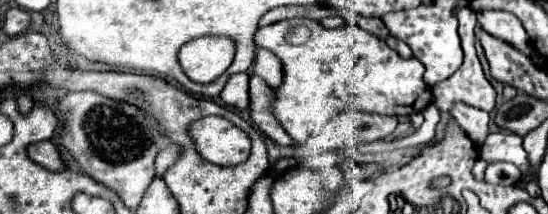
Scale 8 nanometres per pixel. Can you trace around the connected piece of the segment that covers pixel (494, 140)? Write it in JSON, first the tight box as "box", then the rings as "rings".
{"box":[481,131,529,173],"rings":[[[505,131],[493,133],[487,137],[485,145],[481,145],[481,157],[487,163],[499,161],[499,159],[511,161],[525,173],[529,161],[527,161],[527,153],[523,151],[521,143],[523,143],[523,139],[515,133],[505,133]]]}

